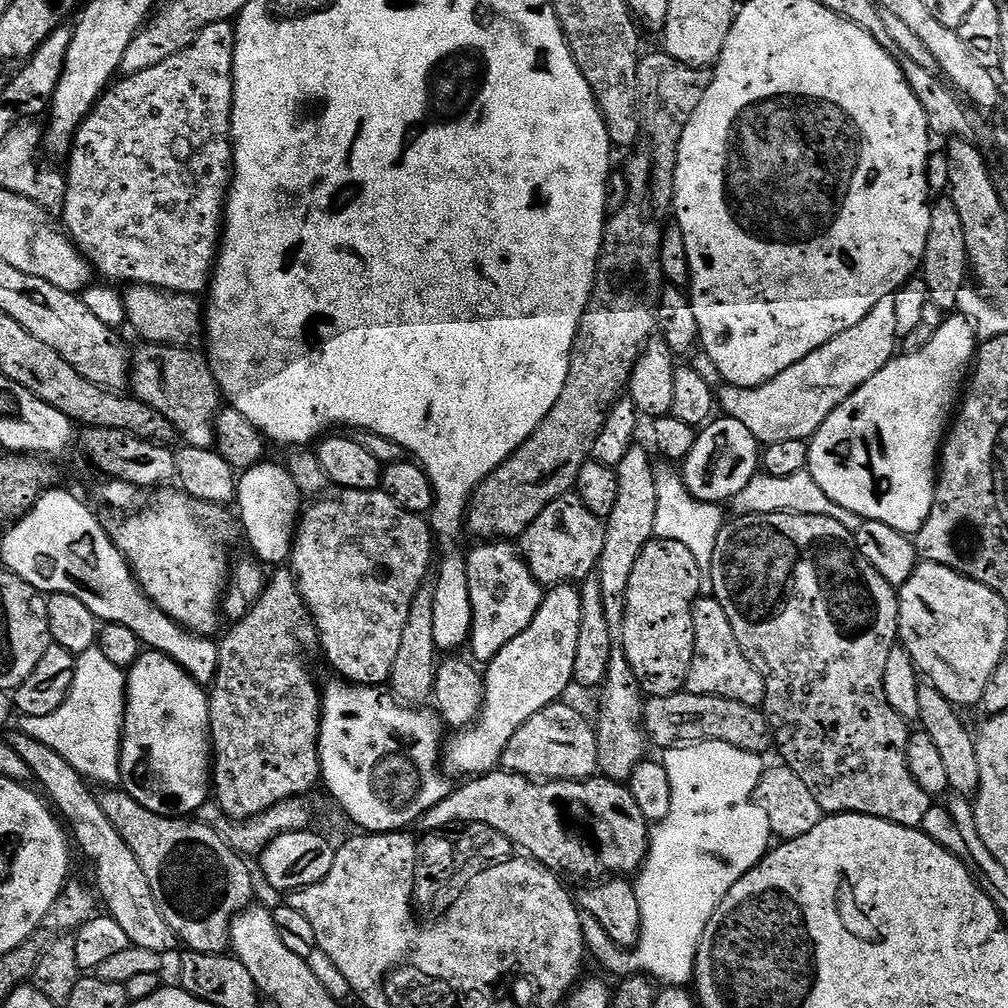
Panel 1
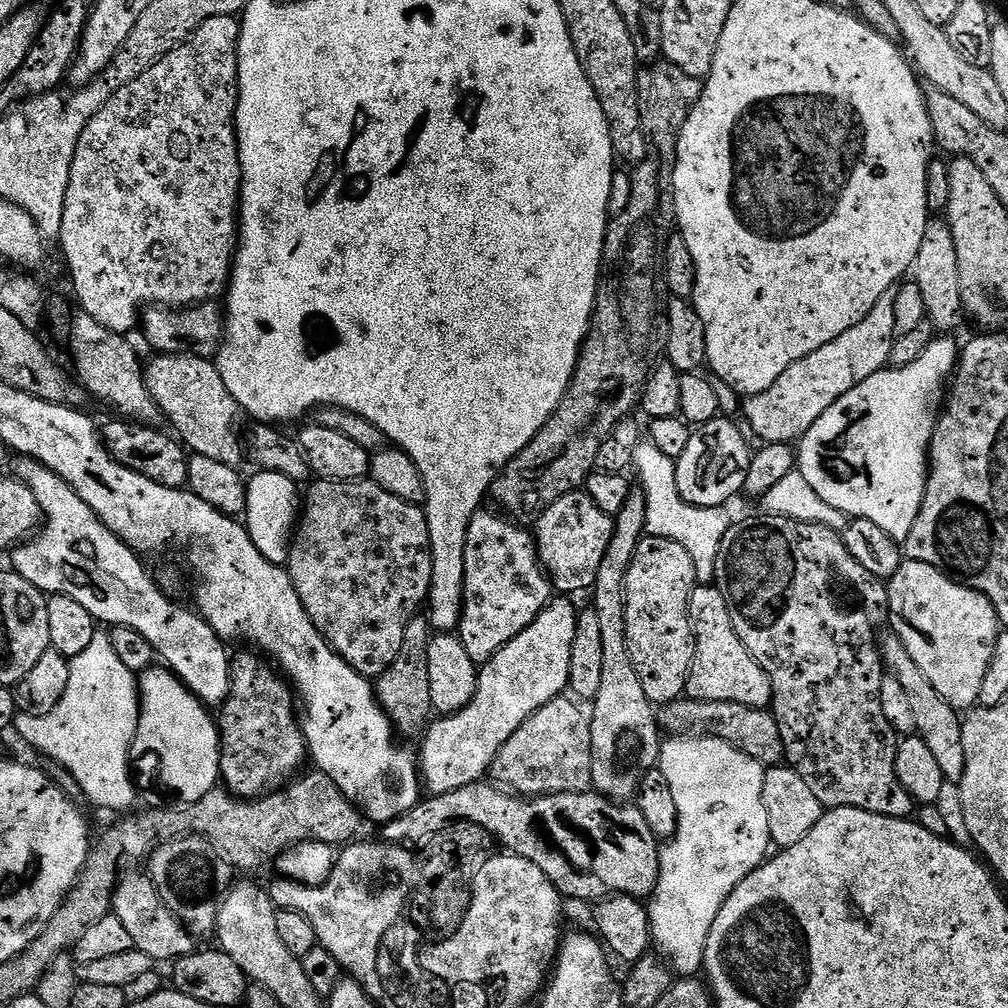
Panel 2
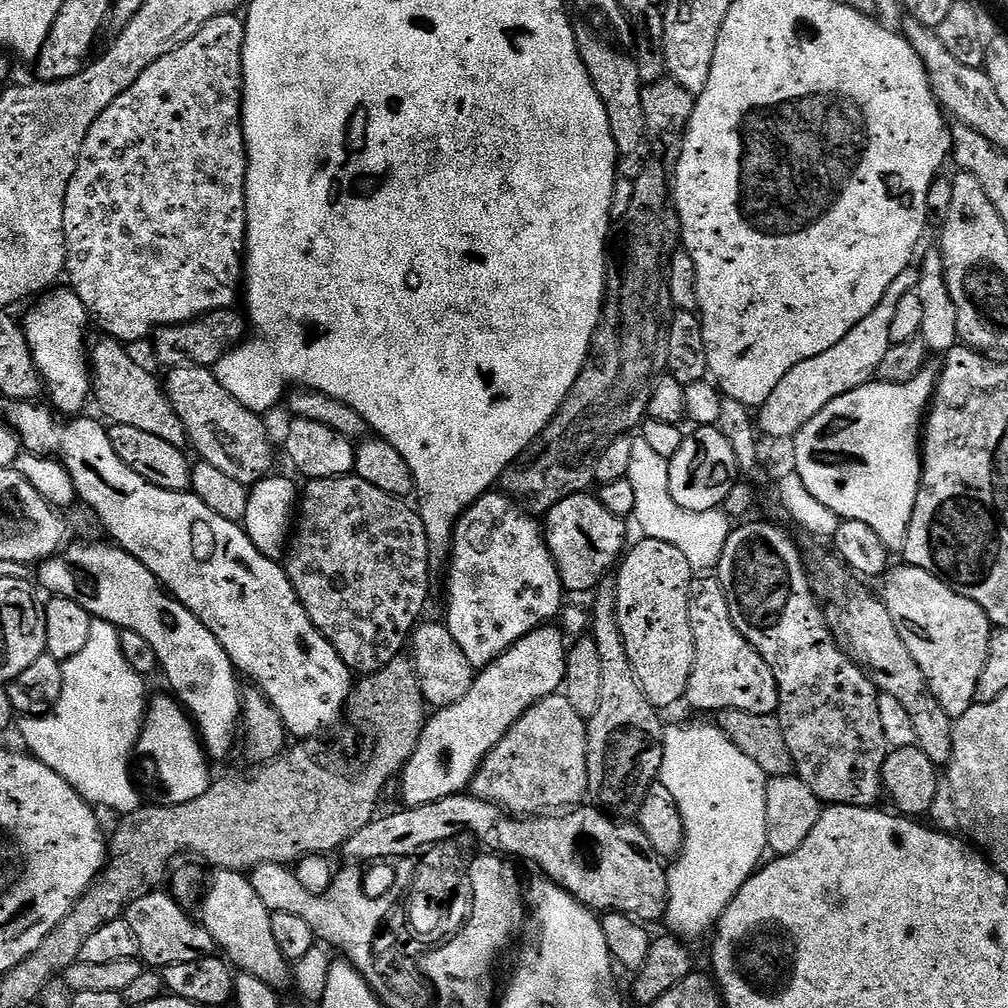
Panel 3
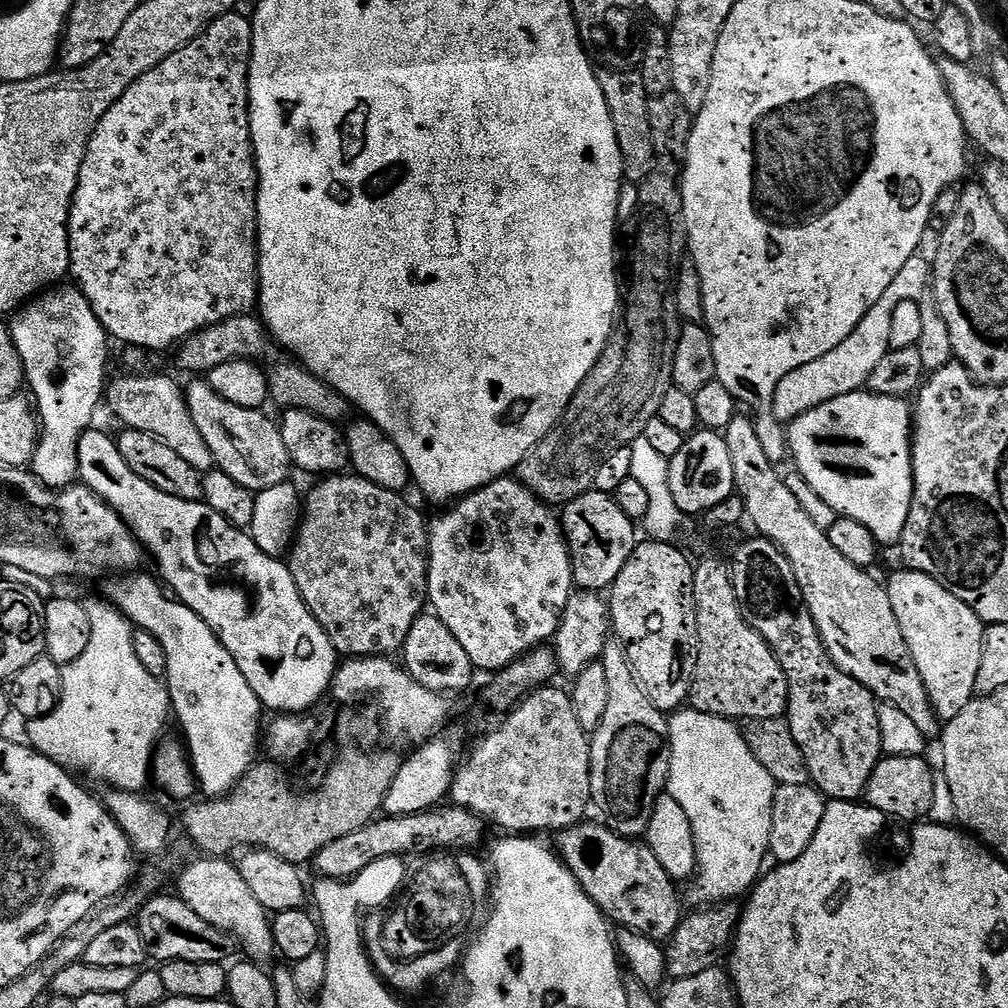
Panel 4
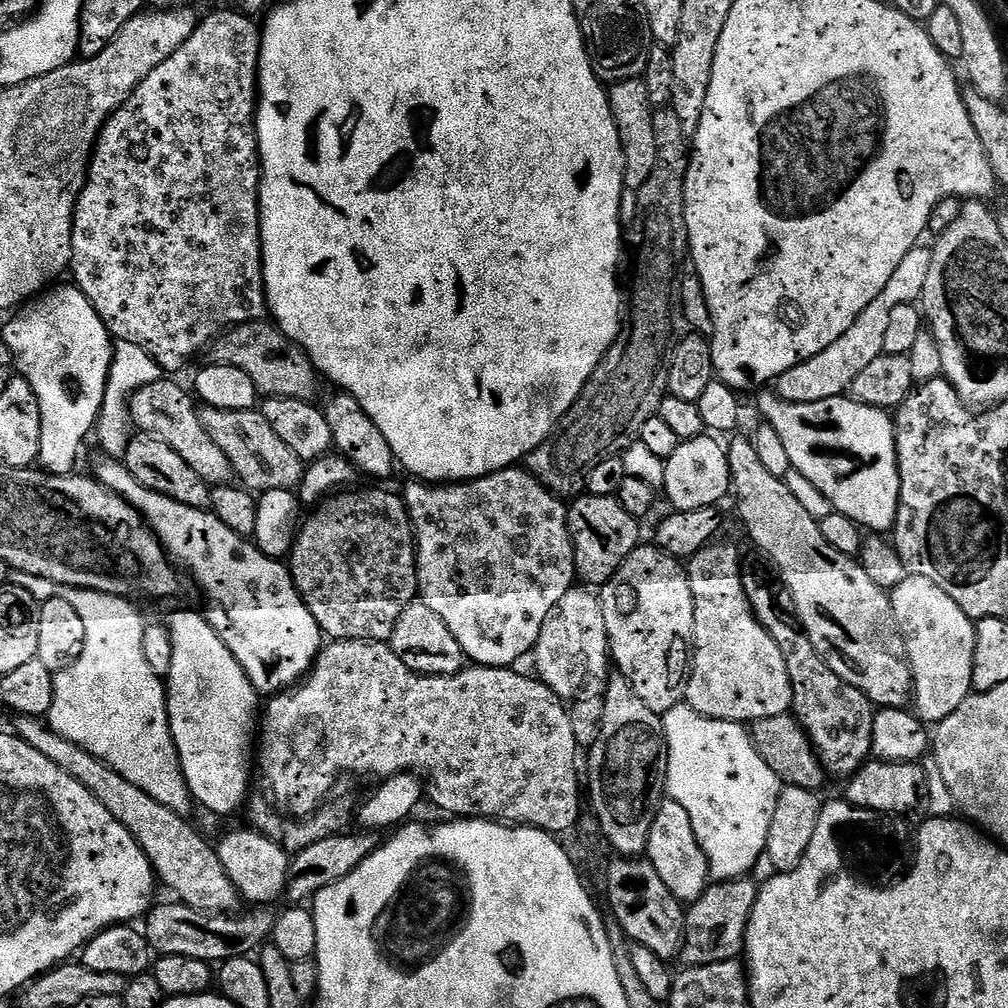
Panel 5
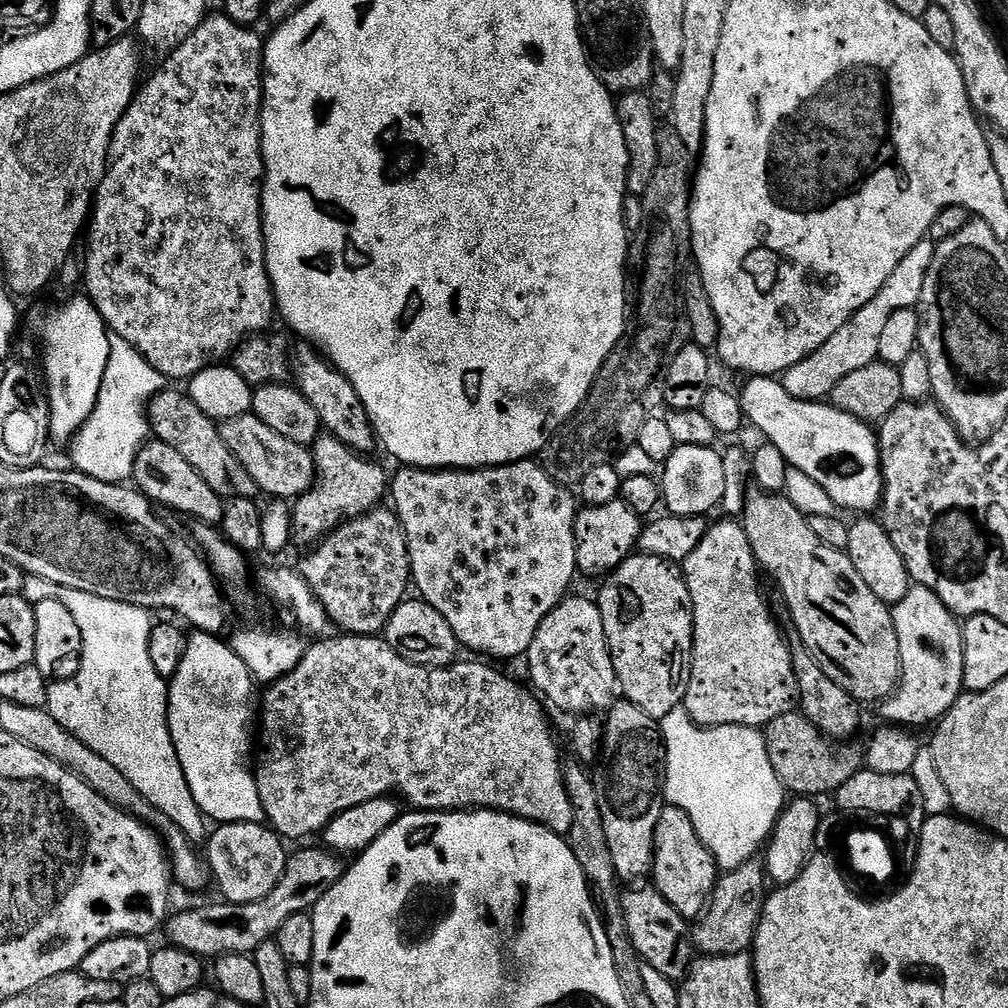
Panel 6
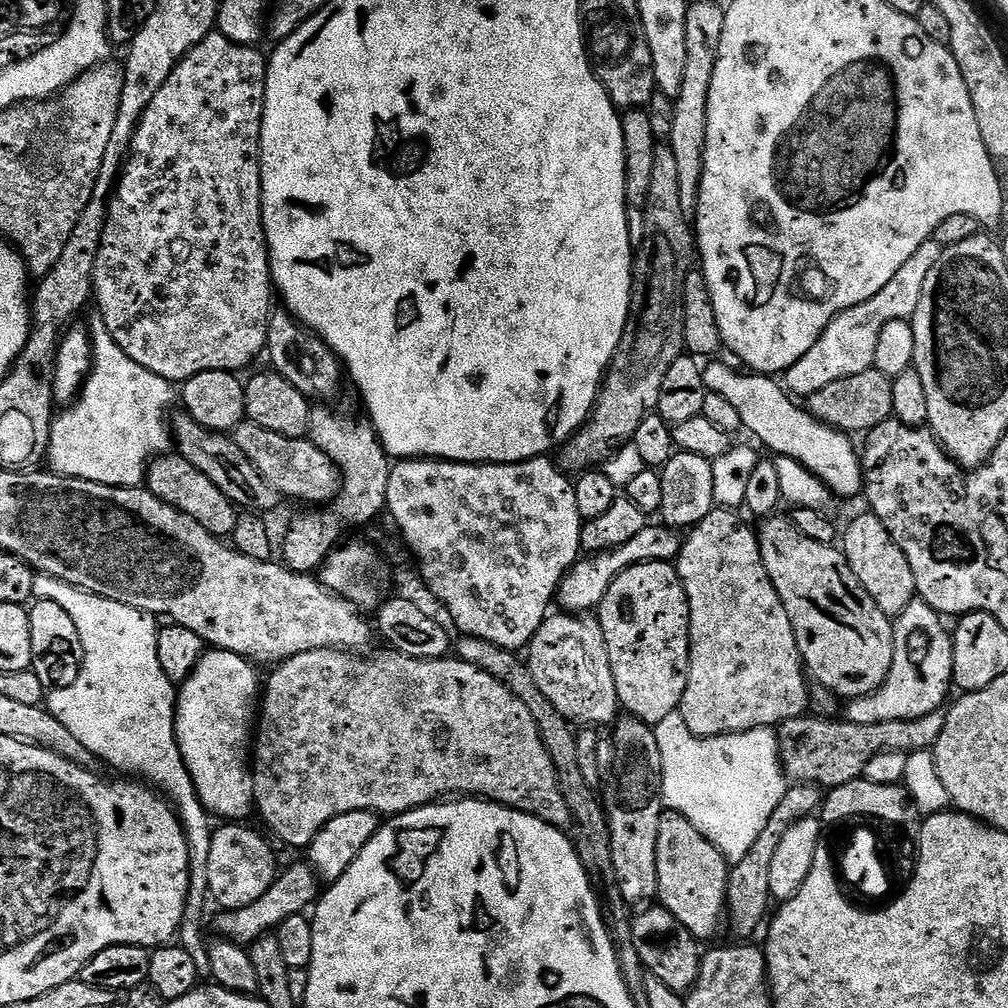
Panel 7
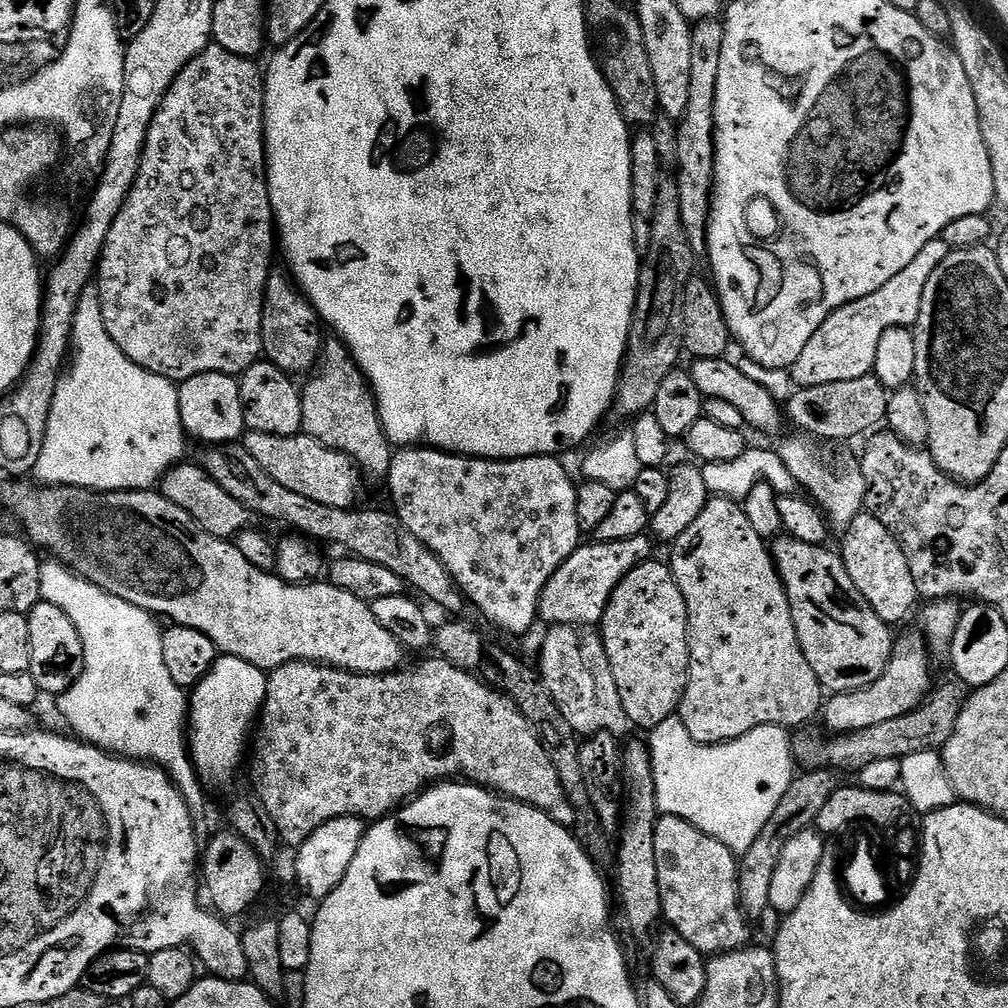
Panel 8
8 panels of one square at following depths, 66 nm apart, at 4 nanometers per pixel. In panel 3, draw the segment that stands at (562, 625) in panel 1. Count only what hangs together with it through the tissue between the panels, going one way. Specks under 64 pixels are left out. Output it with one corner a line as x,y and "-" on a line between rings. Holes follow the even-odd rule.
556,626
536,628
526,634
526,638
510,646
510,650
506,650
494,662
475,673
470,690
466,690
463,698
445,708
435,709
425,719
422,738
418,738
418,746
398,780
400,796
404,799
403,807
417,808
423,804
438,802
442,798
461,795
471,785
476,771
480,769
490,750
494,750
494,746
502,742
514,722
522,718
522,714
526,714
530,706
534,706
542,698
557,695
563,689
569,645
566,643
565,633
559,627
552,627

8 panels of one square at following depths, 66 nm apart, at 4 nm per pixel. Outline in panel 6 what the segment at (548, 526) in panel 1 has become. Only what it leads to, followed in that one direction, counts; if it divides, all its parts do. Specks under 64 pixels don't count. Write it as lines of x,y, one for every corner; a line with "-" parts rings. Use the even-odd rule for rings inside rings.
622,499
606,502
606,506
581,507
574,522
577,569
588,576
610,574
627,556
637,551
641,527
641,516
634,514
634,510
630,510

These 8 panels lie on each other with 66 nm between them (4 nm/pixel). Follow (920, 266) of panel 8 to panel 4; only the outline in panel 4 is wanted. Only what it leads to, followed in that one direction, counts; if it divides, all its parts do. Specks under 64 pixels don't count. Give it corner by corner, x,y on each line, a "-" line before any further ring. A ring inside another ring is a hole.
924,254
911,256
898,270
894,282
878,298
878,302
854,326
850,338
842,342
842,346
834,346
830,354
822,354
822,358
814,358
814,362
806,362
806,366
798,366
798,370
790,370
772,395
770,411
775,419
780,422
791,422
802,414
830,402
834,398
842,398
851,392
861,391
867,385
870,373
878,367
878,362
886,358
890,351
890,317
894,315
894,309
902,302
916,300
921,294
927,293
930,288
930,260
-
919,292
924,292
920,293

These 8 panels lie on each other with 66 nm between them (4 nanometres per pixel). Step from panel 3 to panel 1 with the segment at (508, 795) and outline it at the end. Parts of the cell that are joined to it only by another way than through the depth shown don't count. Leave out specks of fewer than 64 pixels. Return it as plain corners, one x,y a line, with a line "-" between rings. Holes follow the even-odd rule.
557,702
538,710
534,718
522,722
516,736
510,738
510,742
504,751
502,761
503,771
513,772
519,776
525,776
527,780
590,780
598,772
598,742
596,741
596,729
593,721
587,720
576,708
571,708
565,702

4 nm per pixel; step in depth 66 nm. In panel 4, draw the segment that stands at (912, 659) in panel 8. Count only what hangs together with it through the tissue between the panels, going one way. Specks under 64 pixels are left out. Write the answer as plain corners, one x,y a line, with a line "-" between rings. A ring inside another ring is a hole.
899,570
886,580
890,606
894,606
894,618
898,618
898,626
902,626
902,638
906,638
906,646
910,648
911,657
914,658
918,674
926,686
926,694
932,703
932,709
941,721
953,720
976,696
974,690
974,678
978,678
979,663
982,656
982,642
984,641
984,630
986,625
962,602
955,598
934,578
930,578
921,572
911,570

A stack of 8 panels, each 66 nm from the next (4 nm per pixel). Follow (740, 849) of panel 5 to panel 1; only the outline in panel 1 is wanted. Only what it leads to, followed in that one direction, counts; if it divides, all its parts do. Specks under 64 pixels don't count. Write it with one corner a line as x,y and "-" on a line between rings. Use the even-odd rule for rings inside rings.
704,740
701,744
686,744
667,749
663,753
662,762
666,766
666,774
670,774
670,814
666,814
666,818
651,829
648,837
648,857
640,865
640,871
634,880
638,906
641,907
640,939
630,949
623,949
611,940
610,936
606,934
606,930
590,915
585,915
582,919
582,934
584,935
585,949
590,953
591,959
593,956
608,973
618,976
617,978
647,975
659,983
662,981
663,985
669,987
685,987
695,977
698,946
702,942
702,934
706,930
710,918
716,912
716,907
720,905
722,898
726,898
726,894
730,894
734,882
738,882
759,860
763,860
768,855
774,837
770,830
770,818
766,818
766,810
760,809
753,800
755,788
766,767
765,761
761,757
750,754
746,750
738,750
738,746
730,746
726,742

